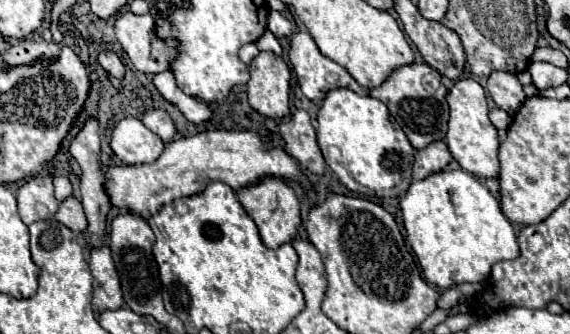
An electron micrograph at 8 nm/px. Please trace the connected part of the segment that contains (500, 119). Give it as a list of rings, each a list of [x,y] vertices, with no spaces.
[[[493,108],[493,110],[489,112],[489,118],[491,118],[491,122],[493,122],[497,128],[507,128],[509,122],[511,122],[511,116],[509,116],[505,110],[501,110],[501,108]]]

